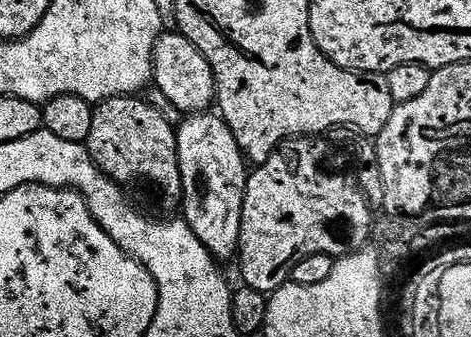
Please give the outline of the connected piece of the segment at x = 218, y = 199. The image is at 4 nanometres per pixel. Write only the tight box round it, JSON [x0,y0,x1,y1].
[176,110,247,261]

